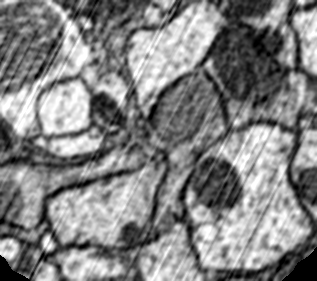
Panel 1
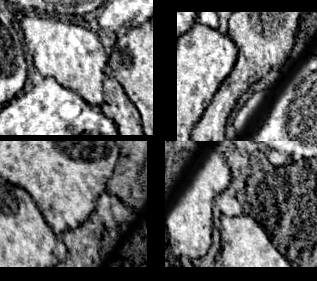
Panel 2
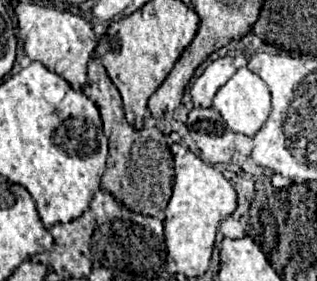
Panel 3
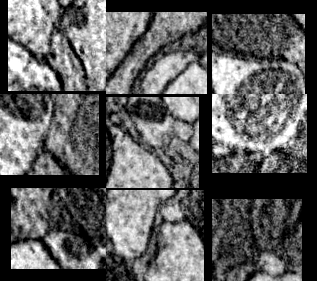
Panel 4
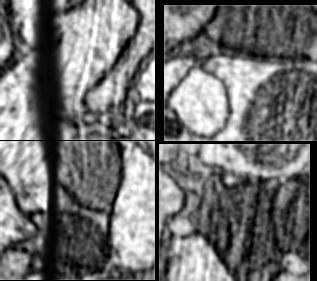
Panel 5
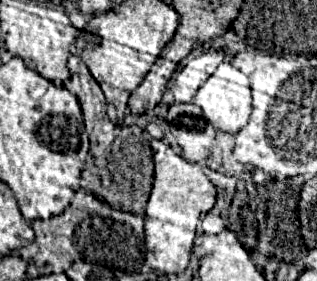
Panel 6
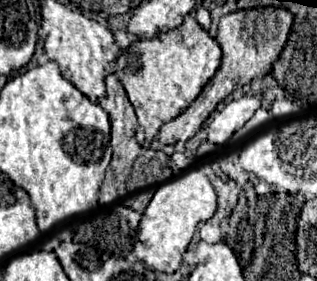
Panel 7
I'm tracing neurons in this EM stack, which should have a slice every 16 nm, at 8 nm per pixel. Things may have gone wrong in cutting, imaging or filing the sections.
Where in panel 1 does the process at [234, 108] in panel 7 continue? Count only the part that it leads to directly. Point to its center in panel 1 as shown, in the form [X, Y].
[81, 143]

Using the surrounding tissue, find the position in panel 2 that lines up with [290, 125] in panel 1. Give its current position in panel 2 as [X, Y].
[67, 236]

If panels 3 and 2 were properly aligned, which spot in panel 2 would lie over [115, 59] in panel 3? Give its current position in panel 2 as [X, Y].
[129, 74]

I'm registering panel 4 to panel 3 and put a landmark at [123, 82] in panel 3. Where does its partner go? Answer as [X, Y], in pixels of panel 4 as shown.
[87, 56]

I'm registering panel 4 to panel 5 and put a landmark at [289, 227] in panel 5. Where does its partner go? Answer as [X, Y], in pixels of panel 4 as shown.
[267, 226]

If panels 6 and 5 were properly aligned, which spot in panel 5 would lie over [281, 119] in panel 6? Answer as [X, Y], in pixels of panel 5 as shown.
[262, 122]

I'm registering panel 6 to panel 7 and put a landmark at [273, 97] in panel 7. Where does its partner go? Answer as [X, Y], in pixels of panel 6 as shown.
[235, 51]

